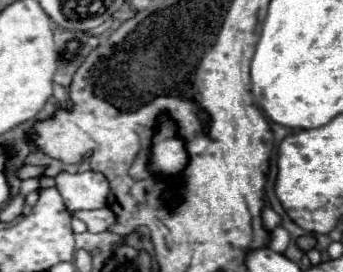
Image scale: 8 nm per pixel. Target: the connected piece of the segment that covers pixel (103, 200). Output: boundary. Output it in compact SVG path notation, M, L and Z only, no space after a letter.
M83 171L83 173L59 173L57 175L57 189L67 205L69 211L89 211L107 207L107 193L109 183L101 173Z

